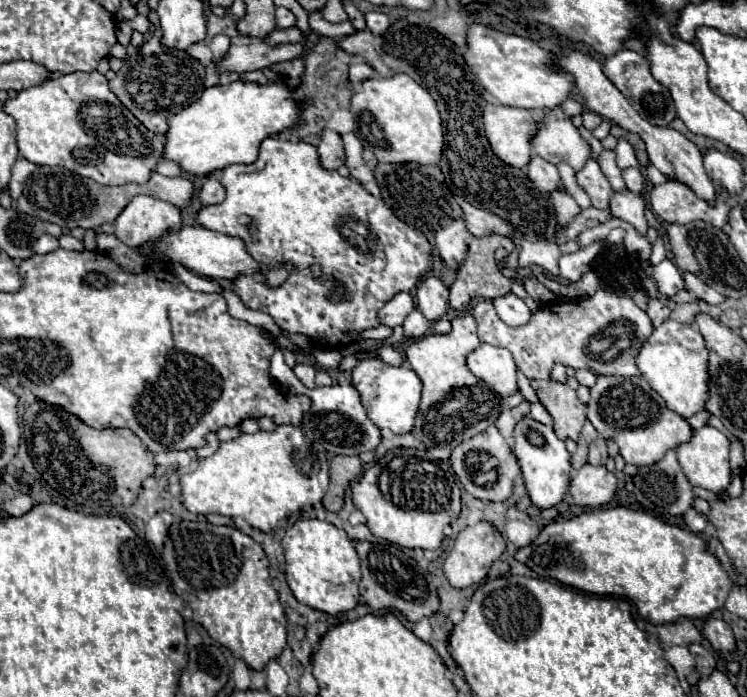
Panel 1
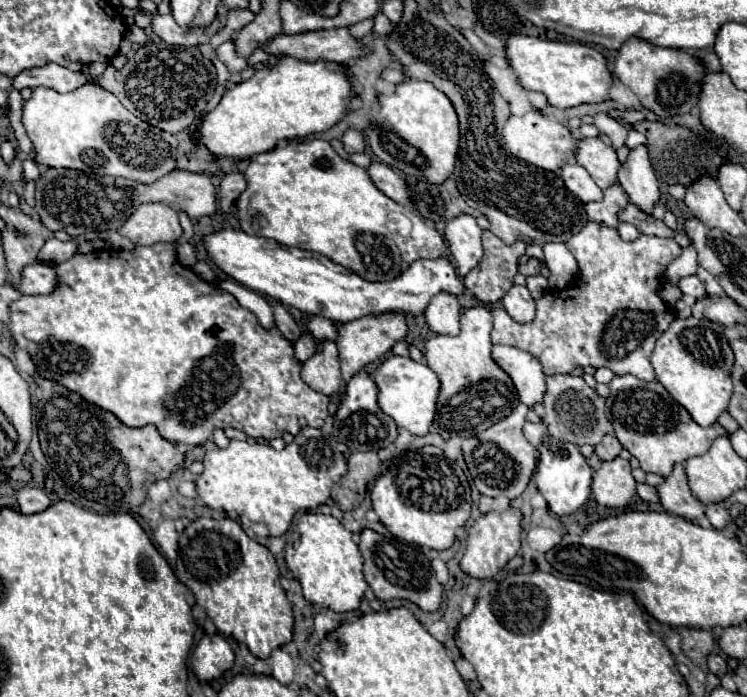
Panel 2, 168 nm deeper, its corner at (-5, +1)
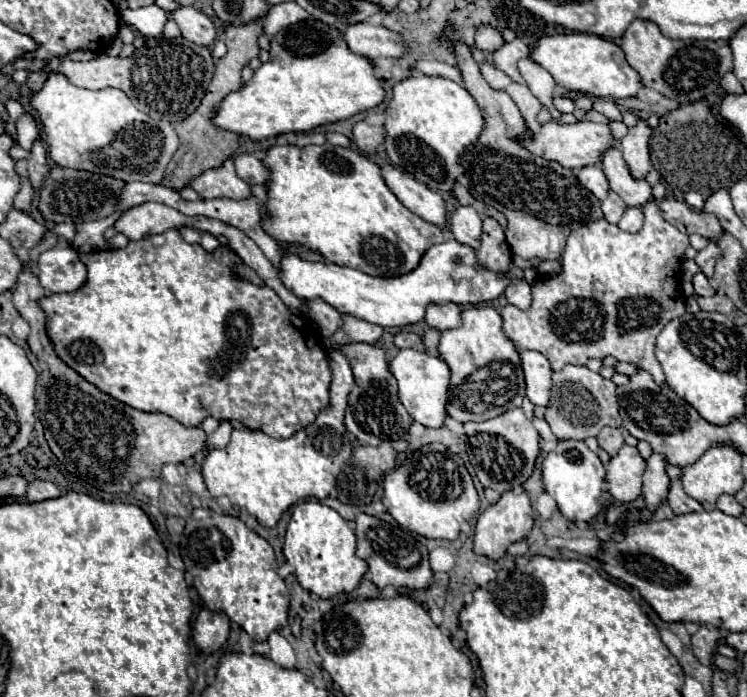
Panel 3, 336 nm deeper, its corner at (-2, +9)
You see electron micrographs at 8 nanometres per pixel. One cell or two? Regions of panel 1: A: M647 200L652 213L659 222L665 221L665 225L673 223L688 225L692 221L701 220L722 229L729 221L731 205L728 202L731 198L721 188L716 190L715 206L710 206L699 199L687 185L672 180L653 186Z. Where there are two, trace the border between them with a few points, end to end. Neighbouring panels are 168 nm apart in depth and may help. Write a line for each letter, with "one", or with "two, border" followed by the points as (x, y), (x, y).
A: one

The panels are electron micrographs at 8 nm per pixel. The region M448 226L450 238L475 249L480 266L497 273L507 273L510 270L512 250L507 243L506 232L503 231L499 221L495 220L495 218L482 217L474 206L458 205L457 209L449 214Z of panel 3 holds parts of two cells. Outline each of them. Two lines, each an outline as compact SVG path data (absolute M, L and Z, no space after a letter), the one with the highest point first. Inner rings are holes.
M458 205L457 209L449 214L448 226L450 238L461 242L461 244L471 246L475 251L478 250L482 236L482 215L478 213L474 206Z
M482 217L481 244L476 250L480 266L497 273L507 273L512 266L512 250L506 232L495 218Z

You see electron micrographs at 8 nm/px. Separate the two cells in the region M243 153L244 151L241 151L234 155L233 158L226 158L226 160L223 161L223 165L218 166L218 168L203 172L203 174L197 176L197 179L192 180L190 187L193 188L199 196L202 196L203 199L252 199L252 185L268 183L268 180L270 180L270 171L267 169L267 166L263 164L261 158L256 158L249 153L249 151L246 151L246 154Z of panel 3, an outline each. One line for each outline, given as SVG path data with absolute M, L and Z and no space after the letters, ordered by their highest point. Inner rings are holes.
M244 151L234 155L233 163L239 175L246 180L249 185L264 184L270 180L270 171L263 164L261 158L256 158L249 151Z
M232 157L226 158L222 166L197 176L190 187L203 199L247 200L253 197L252 185L237 175Z

